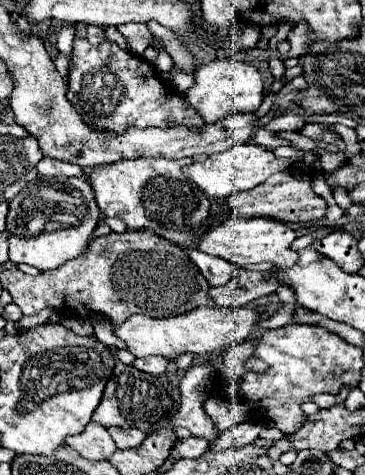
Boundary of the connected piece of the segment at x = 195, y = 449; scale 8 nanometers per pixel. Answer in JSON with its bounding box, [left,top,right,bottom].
[171,437,209,459]

